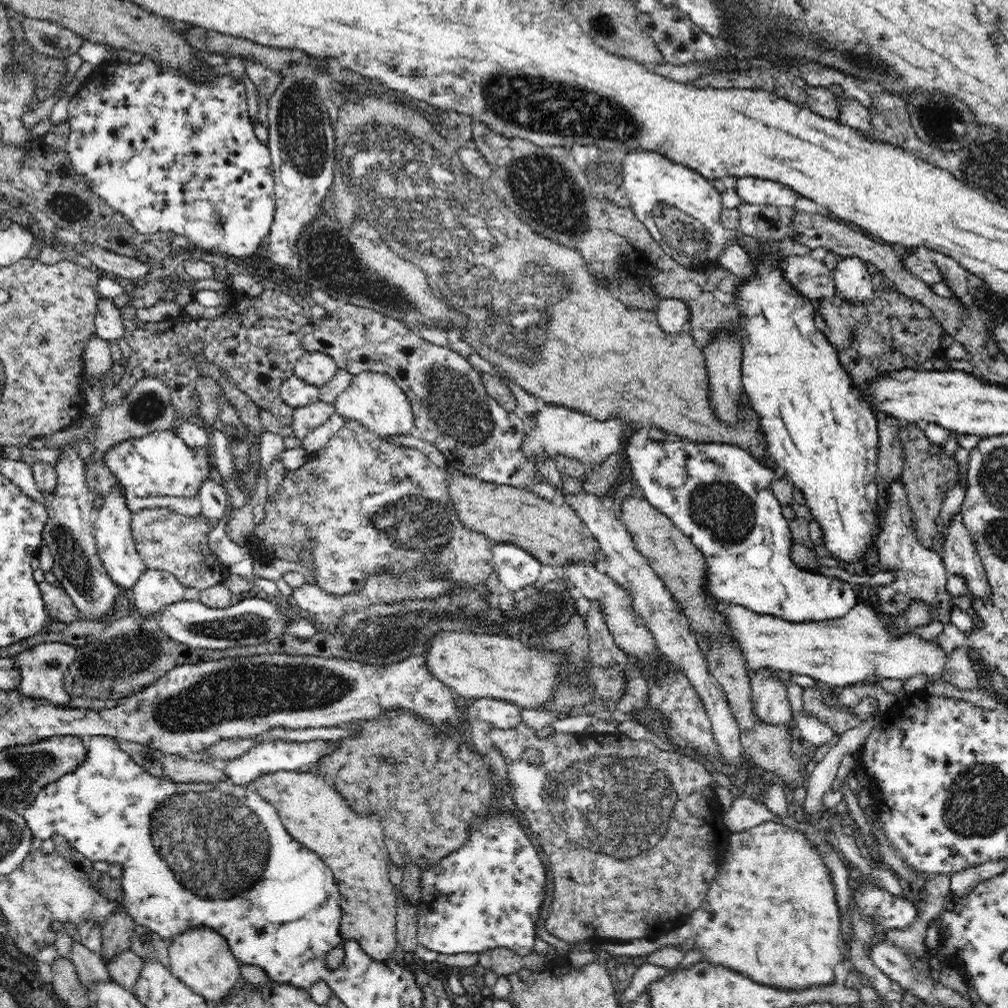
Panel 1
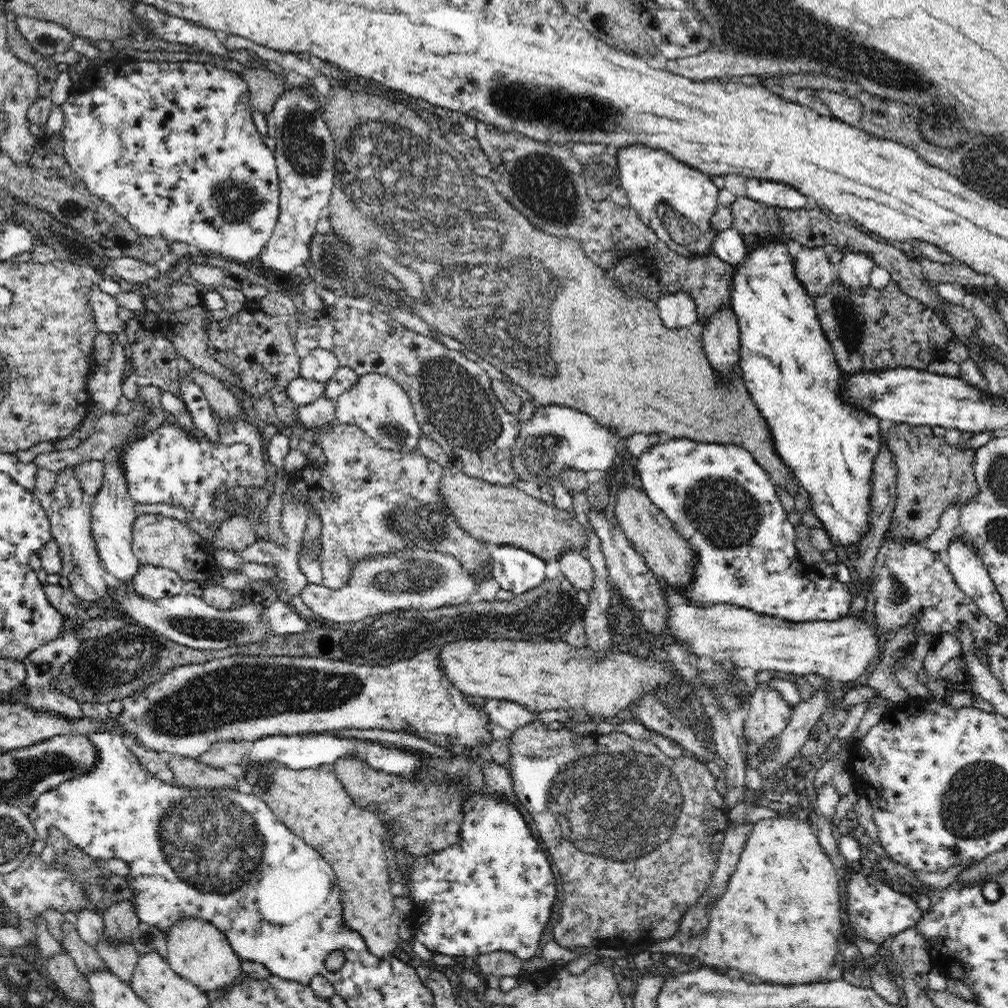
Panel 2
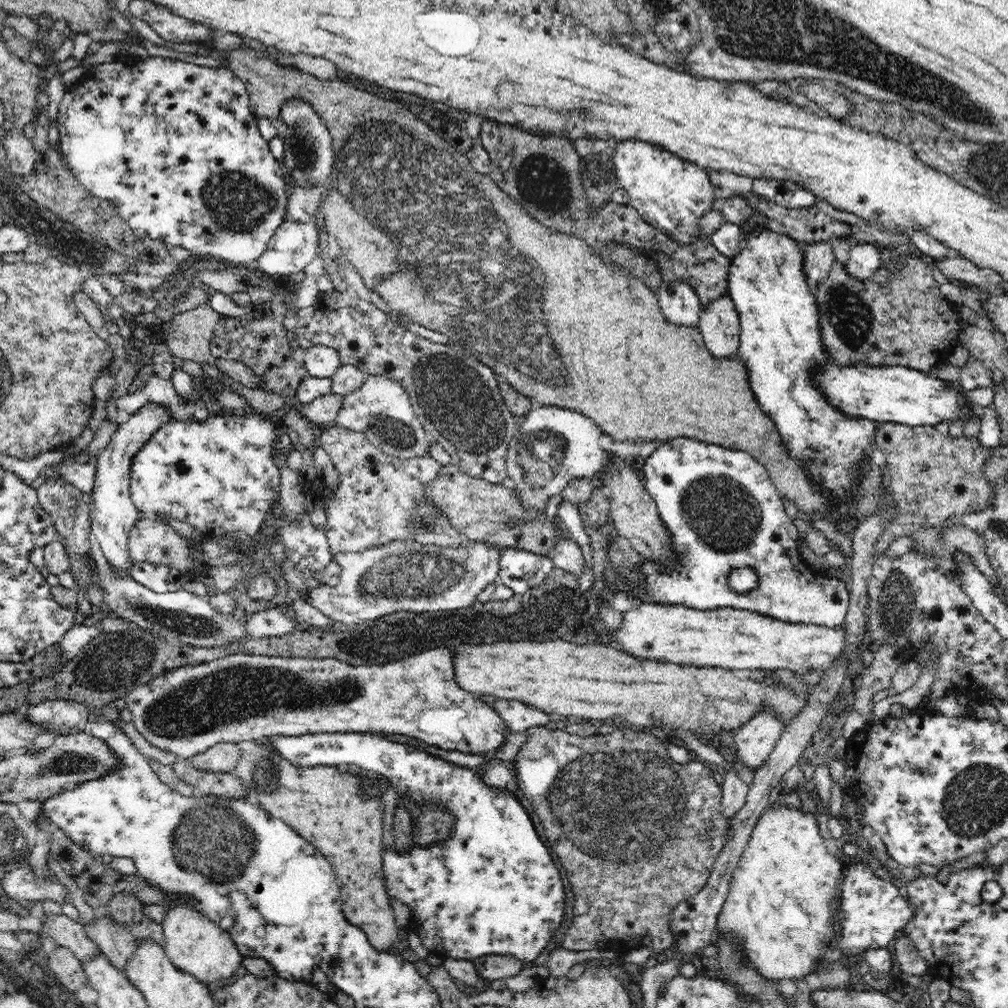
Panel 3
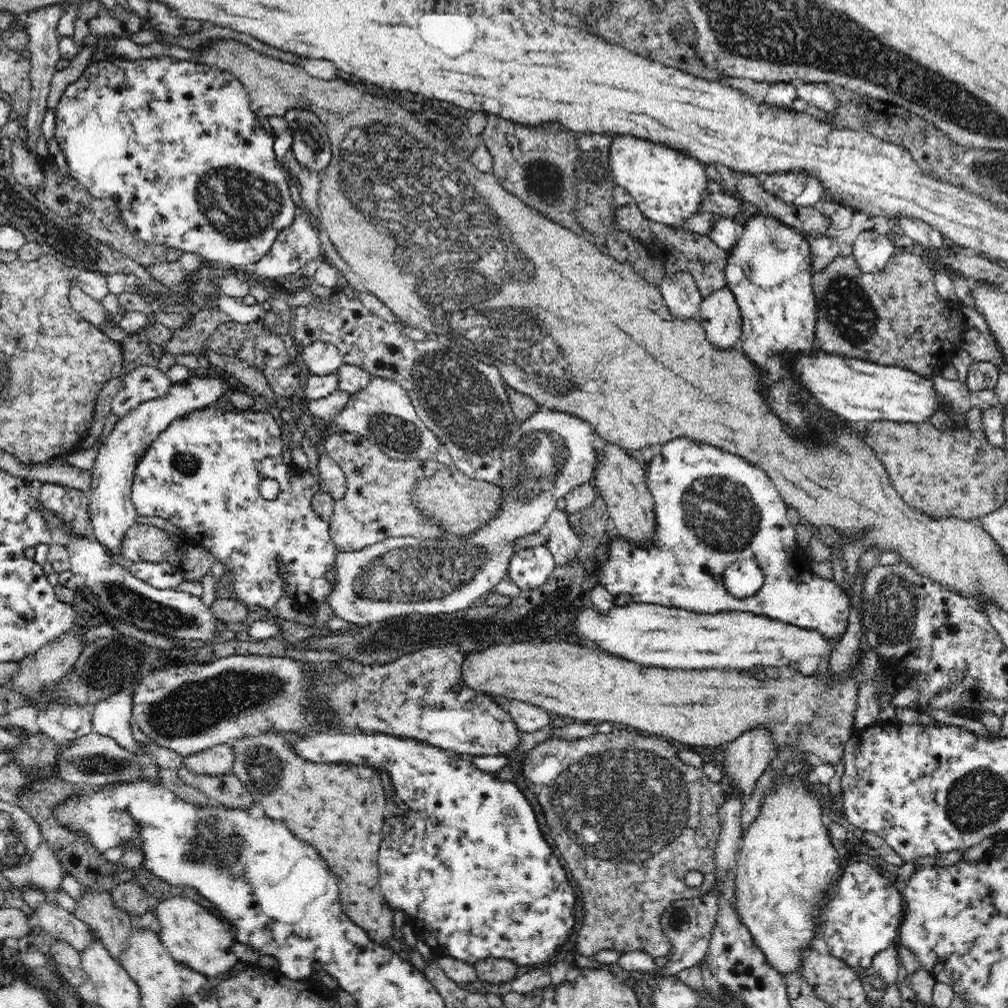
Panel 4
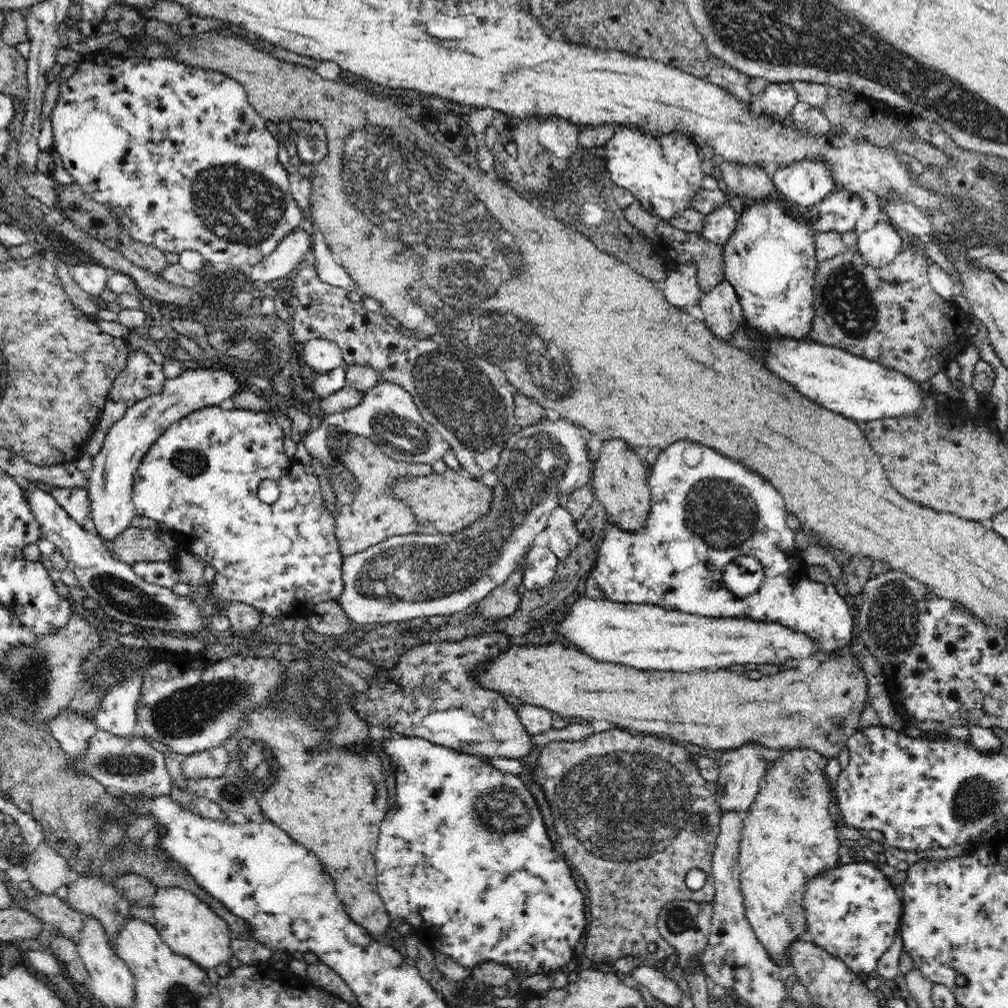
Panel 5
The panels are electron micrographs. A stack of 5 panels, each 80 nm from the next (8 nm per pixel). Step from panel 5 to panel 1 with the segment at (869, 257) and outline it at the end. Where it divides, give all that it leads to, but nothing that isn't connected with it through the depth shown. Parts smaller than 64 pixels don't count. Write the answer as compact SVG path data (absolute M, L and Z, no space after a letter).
M856 256L839 258L832 275L836 294L851 299L851 302L865 302L866 299L872 298L876 289L866 269L866 262Z

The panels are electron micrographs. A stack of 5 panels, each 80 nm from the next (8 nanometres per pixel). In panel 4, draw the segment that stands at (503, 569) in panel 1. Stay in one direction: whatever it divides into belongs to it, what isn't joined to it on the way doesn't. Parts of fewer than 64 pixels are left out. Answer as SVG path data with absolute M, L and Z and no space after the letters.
M546 545L519 549L511 558L506 579L527 591L542 586L556 567L553 554Z

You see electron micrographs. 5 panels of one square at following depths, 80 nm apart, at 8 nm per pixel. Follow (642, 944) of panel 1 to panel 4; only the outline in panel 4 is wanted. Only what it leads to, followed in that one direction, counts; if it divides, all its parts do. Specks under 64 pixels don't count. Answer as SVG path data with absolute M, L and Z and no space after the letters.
M796 776L796 778L784 778L782 786L778 786L776 790L766 791L765 798L761 803L760 813L757 818L749 824L749 828L744 832L742 836L741 850L737 854L736 864L736 888L735 888L735 909L739 918L743 922L743 926L750 931L752 935L752 941L756 944L756 947L764 953L766 962L772 968L775 968L777 972L782 975L790 974L790 972L799 972L801 966L801 955L803 951L806 951L809 947L814 947L812 940L816 938L816 921L812 921L812 914L816 914L816 910L820 910L820 905L816 905L816 902L820 902L820 898L824 898L824 894L828 894L828 890L832 890L834 882L837 882L841 878L842 866L840 866L840 858L834 846L830 844L830 838L828 838L828 830L826 826L822 824L822 812L820 812L820 802L810 796L810 792L804 788L804 778Z

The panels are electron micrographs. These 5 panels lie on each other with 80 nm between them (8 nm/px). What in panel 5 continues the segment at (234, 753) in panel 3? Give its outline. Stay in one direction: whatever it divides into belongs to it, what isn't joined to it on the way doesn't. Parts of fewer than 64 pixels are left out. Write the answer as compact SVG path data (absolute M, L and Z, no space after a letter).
M220 745L180 757L182 776L186 779L218 778L228 774L228 751Z

